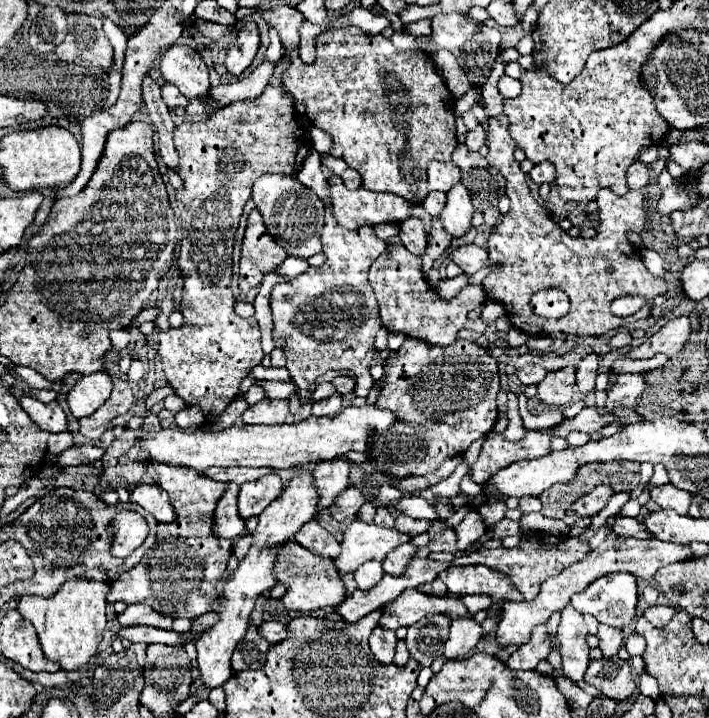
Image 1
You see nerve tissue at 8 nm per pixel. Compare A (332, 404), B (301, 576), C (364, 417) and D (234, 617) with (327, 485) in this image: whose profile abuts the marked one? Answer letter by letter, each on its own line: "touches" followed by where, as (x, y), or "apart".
A: apart
B: apart
C: touches (330, 460)
D: touches (315, 490)

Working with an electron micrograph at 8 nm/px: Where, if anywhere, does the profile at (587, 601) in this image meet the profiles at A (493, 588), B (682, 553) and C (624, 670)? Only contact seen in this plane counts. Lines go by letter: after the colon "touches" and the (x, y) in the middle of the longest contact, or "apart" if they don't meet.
A: apart
B: touches (601, 577)
C: apart

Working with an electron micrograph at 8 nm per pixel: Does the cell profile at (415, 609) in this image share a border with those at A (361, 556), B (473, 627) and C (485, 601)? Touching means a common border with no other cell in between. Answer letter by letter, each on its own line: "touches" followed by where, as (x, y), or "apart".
A: apart
B: touches (459, 617)
C: touches (464, 605)

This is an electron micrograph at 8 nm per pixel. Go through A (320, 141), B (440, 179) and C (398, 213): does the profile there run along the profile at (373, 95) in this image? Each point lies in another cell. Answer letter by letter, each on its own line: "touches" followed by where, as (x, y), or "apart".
A: touches (327, 133)
B: touches (426, 170)
C: touches (391, 193)

